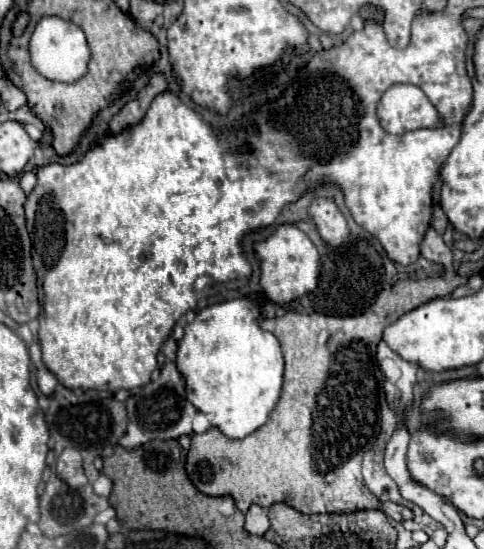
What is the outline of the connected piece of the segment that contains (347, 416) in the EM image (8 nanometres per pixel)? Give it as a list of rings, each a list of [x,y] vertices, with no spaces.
[[[446,273],[436,279],[404,279],[392,285],[390,291],[382,291],[372,307],[388,307],[384,309],[368,309],[360,317],[328,317],[320,313],[294,313],[288,311],[282,317],[262,321],[262,327],[276,335],[282,343],[282,353],[286,361],[284,371],[284,387],[278,407],[270,413],[266,427],[254,431],[244,439],[228,439],[218,429],[208,429],[206,433],[192,435],[190,449],[186,453],[186,473],[194,487],[204,495],[220,497],[232,495],[236,507],[246,513],[252,503],[260,507],[270,507],[272,503],[286,503],[300,513],[350,513],[360,509],[380,509],[388,517],[396,521],[412,519],[412,511],[396,505],[396,503],[380,503],[364,485],[360,465],[364,453],[374,445],[380,433],[380,399],[382,387],[378,379],[378,363],[376,363],[376,345],[382,339],[382,331],[386,325],[394,323],[406,311],[428,303],[436,297],[450,295],[458,285],[464,285],[466,277],[458,273]]]

